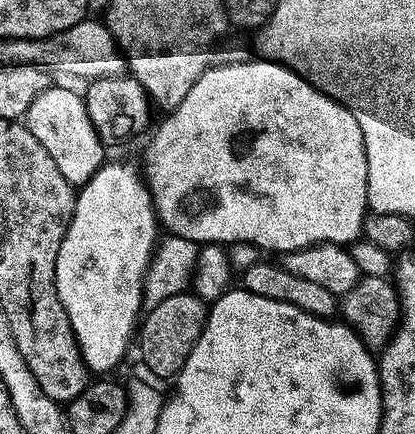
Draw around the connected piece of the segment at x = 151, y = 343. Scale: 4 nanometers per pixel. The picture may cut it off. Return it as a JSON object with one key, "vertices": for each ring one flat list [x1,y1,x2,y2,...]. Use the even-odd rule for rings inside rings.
{"vertices":[[191,290,173,294,156,308,150,309,142,317,141,335,137,340,137,348,139,344,144,362,159,376,174,377,178,374,187,365,197,338,201,338,203,334,208,311,204,297]]}

